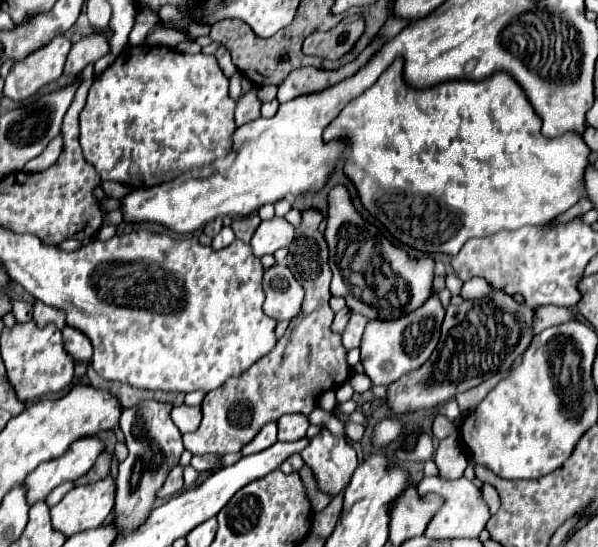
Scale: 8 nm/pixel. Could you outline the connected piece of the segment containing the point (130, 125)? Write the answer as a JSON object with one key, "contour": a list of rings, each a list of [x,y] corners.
{"contour":[[[129,46],[89,88],[87,104],[79,118],[83,156],[101,180],[107,180],[107,176],[131,176],[115,182],[133,188],[151,188],[223,158],[231,150],[231,134],[235,130],[235,100],[229,98],[227,90],[229,80],[213,56],[181,54],[167,46]]]}

